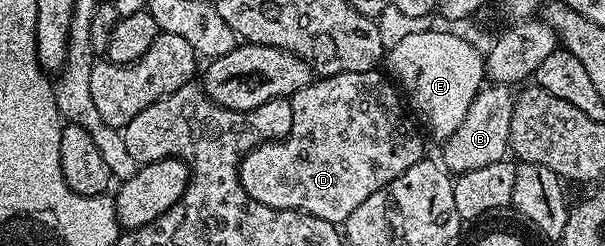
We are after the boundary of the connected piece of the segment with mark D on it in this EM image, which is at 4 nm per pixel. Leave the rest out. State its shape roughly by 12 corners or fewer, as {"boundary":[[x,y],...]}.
{"boundary":[[378,70],[289,97],[237,183],[341,225],[423,159]]}

